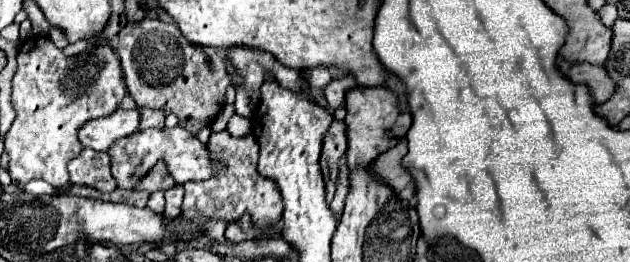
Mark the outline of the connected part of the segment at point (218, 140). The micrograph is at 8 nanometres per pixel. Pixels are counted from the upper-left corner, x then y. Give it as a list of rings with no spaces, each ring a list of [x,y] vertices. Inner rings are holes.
[[[228,130],[212,134],[208,140],[210,156],[226,164],[226,168],[214,174],[210,180],[202,182],[186,182],[184,184],[184,202],[182,202],[182,218],[184,220],[210,220],[218,218],[226,222],[226,240],[240,244],[246,240],[264,240],[266,230],[278,228],[282,220],[282,196],[274,180],[268,180],[256,172],[258,162],[258,142],[252,134],[244,138],[232,138]],[[250,214],[254,222],[254,230],[242,230],[240,218]]]

